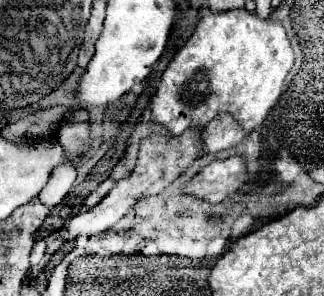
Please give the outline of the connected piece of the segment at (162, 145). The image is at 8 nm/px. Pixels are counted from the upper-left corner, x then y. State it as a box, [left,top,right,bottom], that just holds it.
[60,129,202,241]

